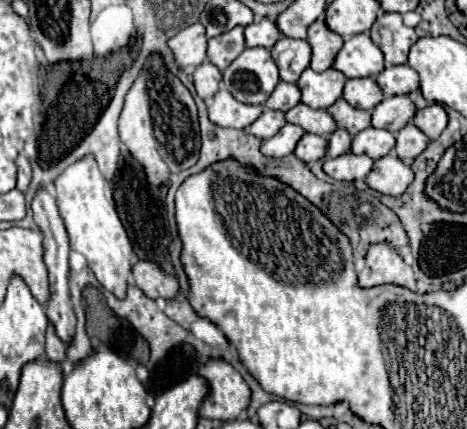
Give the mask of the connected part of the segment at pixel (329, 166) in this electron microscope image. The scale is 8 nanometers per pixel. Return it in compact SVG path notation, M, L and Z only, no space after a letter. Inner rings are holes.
M344 153L336 159L326 159L322 169L326 175L330 175L336 181L356 181L356 179L364 179L366 173L370 173L372 163L374 161L366 155Z

